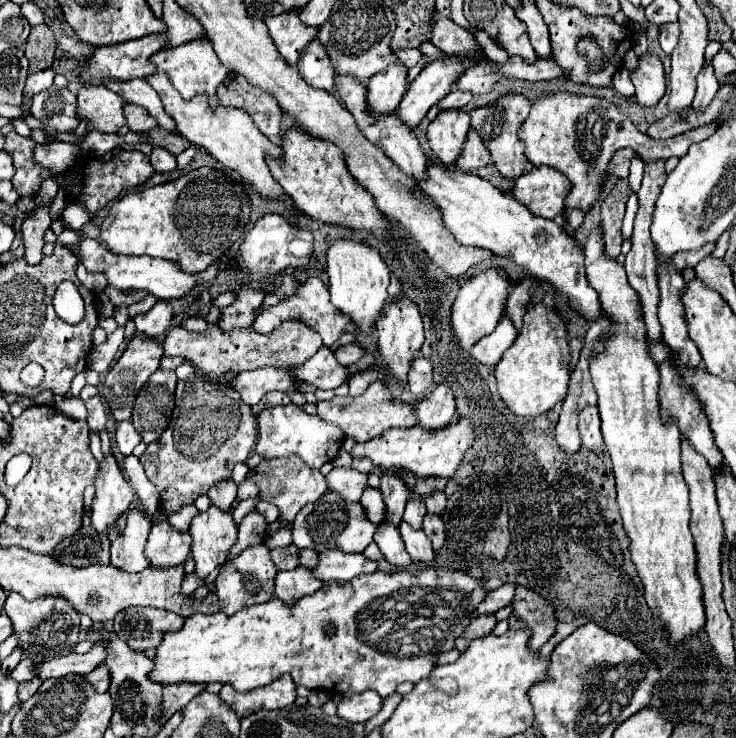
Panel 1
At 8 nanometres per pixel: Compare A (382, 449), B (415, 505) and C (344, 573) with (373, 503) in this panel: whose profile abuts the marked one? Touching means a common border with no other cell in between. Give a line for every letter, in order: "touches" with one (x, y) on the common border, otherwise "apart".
A: apart
B: apart
C: apart

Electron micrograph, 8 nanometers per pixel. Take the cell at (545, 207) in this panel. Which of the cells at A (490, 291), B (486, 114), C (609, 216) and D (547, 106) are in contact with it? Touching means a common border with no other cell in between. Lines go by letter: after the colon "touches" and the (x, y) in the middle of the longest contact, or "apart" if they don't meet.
A: apart
B: touches (524, 172)
C: apart
D: touches (564, 176)

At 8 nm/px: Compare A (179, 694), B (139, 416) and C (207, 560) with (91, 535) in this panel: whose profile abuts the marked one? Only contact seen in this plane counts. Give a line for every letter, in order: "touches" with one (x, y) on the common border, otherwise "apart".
A: apart
B: apart
C: apart

